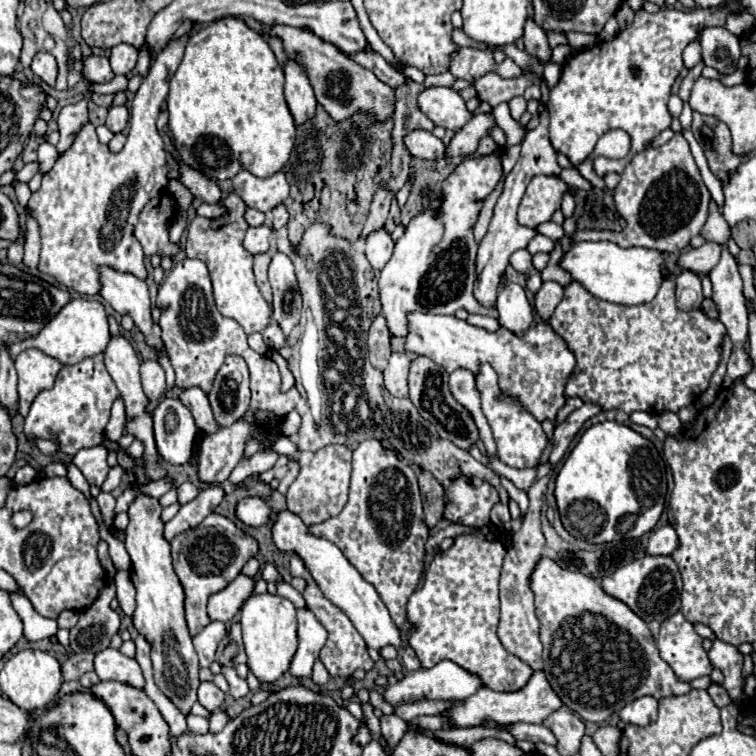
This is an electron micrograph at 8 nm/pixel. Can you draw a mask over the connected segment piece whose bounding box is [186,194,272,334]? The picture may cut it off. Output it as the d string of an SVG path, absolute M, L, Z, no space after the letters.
M230 194L224 200L224 206L228 208L228 214L218 220L208 220L208 218L198 216L190 222L188 238L186 238L186 256L206 262L210 276L212 276L214 298L216 298L218 310L224 316L236 320L244 328L246 334L262 332L270 322L272 310L270 310L268 302L262 298L262 294L254 282L254 272L252 272L254 256L242 246L244 234L248 230L248 224L244 220L246 204L236 194Z

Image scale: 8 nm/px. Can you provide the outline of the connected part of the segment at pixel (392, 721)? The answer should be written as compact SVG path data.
M380 716L380 724L382 724L382 728L384 728L384 738L386 738L386 742L388 742L388 748L390 748L390 752L394 750L394 746L400 742L400 738L404 736L404 732L408 730L408 724L404 722L404 720L400 720L398 716Z

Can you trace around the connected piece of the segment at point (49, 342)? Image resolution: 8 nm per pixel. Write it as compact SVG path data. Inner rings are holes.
M74 298L56 314L56 318L52 318L42 328L42 332L36 338L28 338L24 342L12 344L8 352L12 352L12 360L14 360L22 350L38 348L38 350L46 352L48 356L60 360L62 364L78 364L84 358L104 352L104 348L108 346L108 340L110 340L108 314L106 314L102 302L90 300L90 298Z

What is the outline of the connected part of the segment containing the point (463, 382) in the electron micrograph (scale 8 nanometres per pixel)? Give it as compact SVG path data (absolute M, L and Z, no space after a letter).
M456 368L456 372L450 374L450 392L474 416L476 426L480 430L480 440L484 442L488 456L496 456L496 444L494 444L490 426L488 426L488 422L480 410L480 394L476 390L472 372L468 372L466 368Z

